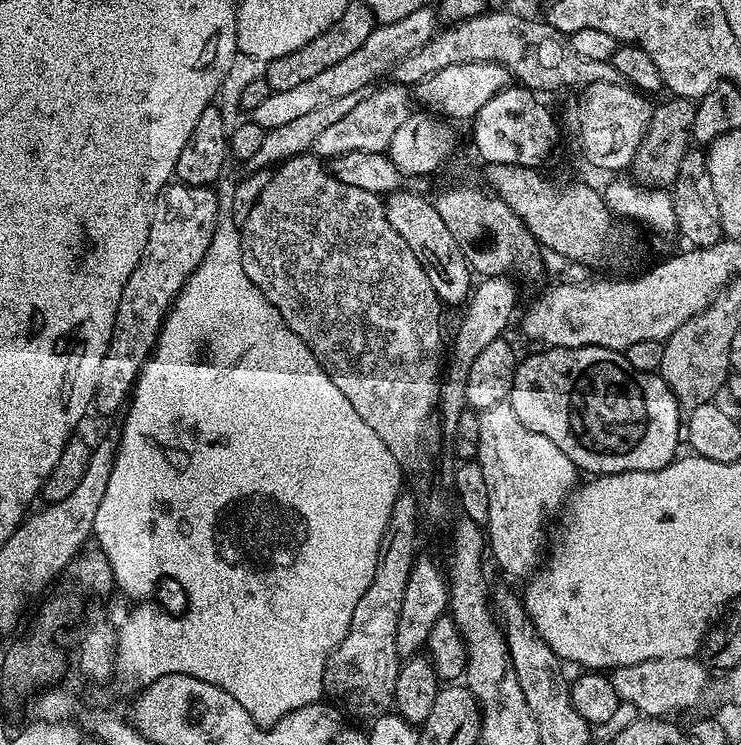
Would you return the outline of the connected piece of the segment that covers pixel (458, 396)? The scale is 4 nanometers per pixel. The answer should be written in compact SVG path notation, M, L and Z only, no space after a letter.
M490 276L481 279L479 283L473 287L466 303L463 305L464 313L460 316L460 325L456 328L456 337L451 337L450 352L452 348L452 361L447 361L446 375L443 377L443 388L440 394L439 411L444 411L444 428L442 424L442 436L445 441L451 442L455 432L458 430L458 418L462 416L466 410L464 402L464 387L466 386L466 378L470 374L470 366L474 366L474 358L478 358L478 354L482 354L483 348L490 346L490 342L501 339L505 335L504 331L508 328L508 323L512 320L512 315L516 312L516 288L511 284L513 281L508 276Z

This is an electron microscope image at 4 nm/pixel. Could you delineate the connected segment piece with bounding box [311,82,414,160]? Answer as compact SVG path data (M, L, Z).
M388 82L388 85L381 86L382 85L379 85L376 89L373 89L372 94L368 96L366 100L363 100L363 102L357 104L347 116L325 129L312 145L311 153L315 156L319 156L322 160L331 160L338 155L344 155L348 152L364 151L385 153L391 138L394 138L395 131L398 130L399 126L402 126L402 123L406 122L406 118L411 115L414 105L412 105L412 100L409 94L411 91L407 85Z

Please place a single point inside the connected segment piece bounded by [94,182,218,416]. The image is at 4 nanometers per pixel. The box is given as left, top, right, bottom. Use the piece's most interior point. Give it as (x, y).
(183, 221)

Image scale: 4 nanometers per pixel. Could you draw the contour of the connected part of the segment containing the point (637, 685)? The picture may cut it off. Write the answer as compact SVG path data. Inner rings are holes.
M696 656L686 658L654 658L650 662L638 662L634 666L611 669L614 690L625 705L633 704L637 713L648 718L664 718L668 712L684 712L692 708L704 696L708 688L708 672L699 664Z

